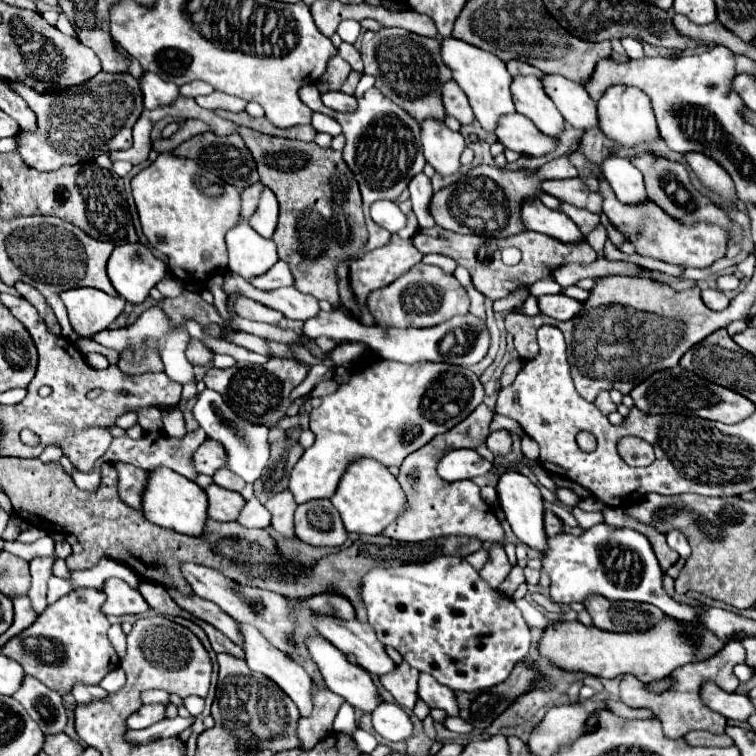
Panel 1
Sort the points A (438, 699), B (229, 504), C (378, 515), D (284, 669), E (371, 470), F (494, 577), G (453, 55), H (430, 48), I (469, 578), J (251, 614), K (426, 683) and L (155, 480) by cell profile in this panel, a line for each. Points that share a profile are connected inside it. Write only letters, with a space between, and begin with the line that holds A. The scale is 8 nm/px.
A K
B
C E
D
F
G
H
I
J
L

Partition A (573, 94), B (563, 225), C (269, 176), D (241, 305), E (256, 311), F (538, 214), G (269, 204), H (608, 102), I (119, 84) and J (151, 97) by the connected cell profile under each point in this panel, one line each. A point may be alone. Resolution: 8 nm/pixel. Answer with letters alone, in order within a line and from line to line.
A
B F
C
D E
G
H
I
J

